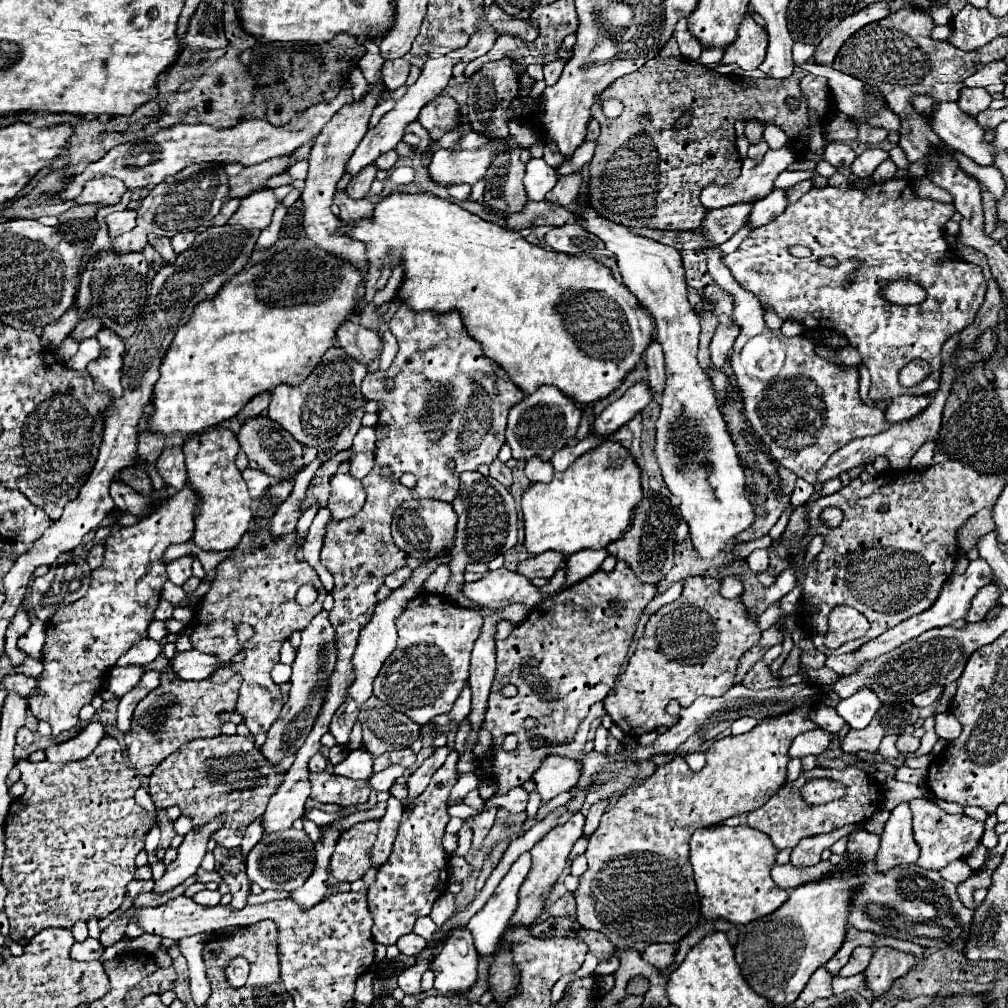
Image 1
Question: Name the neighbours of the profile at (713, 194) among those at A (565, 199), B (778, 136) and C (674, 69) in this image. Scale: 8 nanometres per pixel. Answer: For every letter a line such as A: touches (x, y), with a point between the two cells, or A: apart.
A: apart
B: touches (780, 147)
C: touches (717, 184)

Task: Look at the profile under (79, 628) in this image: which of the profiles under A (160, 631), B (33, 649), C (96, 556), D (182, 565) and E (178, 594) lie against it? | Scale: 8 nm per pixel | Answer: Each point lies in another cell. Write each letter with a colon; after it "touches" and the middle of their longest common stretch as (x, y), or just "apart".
A: touches (148, 626)
B: touches (44, 640)
C: touches (102, 559)
D: touches (166, 571)
E: touches (161, 589)

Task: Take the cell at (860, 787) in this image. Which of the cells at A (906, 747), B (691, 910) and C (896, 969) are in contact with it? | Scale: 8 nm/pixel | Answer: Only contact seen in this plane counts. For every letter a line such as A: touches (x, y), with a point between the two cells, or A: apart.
A: apart
B: touches (767, 800)
C: apart

